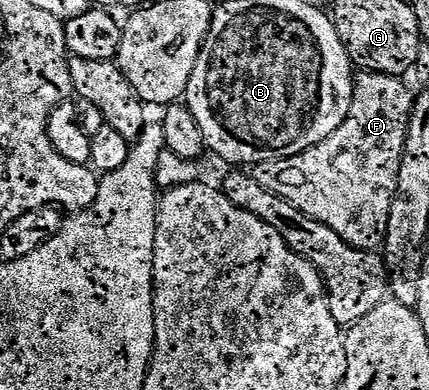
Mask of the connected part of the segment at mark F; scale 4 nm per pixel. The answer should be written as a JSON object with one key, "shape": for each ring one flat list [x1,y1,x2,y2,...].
{"shape":[[363,71,355,76,352,84,352,104,346,121,330,133,318,145,306,149,289,159,277,159,275,163,255,164,254,174,258,185,294,205,306,217,334,229,342,241,359,251,376,251,383,248,386,229,390,221,390,205,398,185,400,162,404,156,408,119,412,116,413,92,408,92,403,78,383,75,377,71]]}

